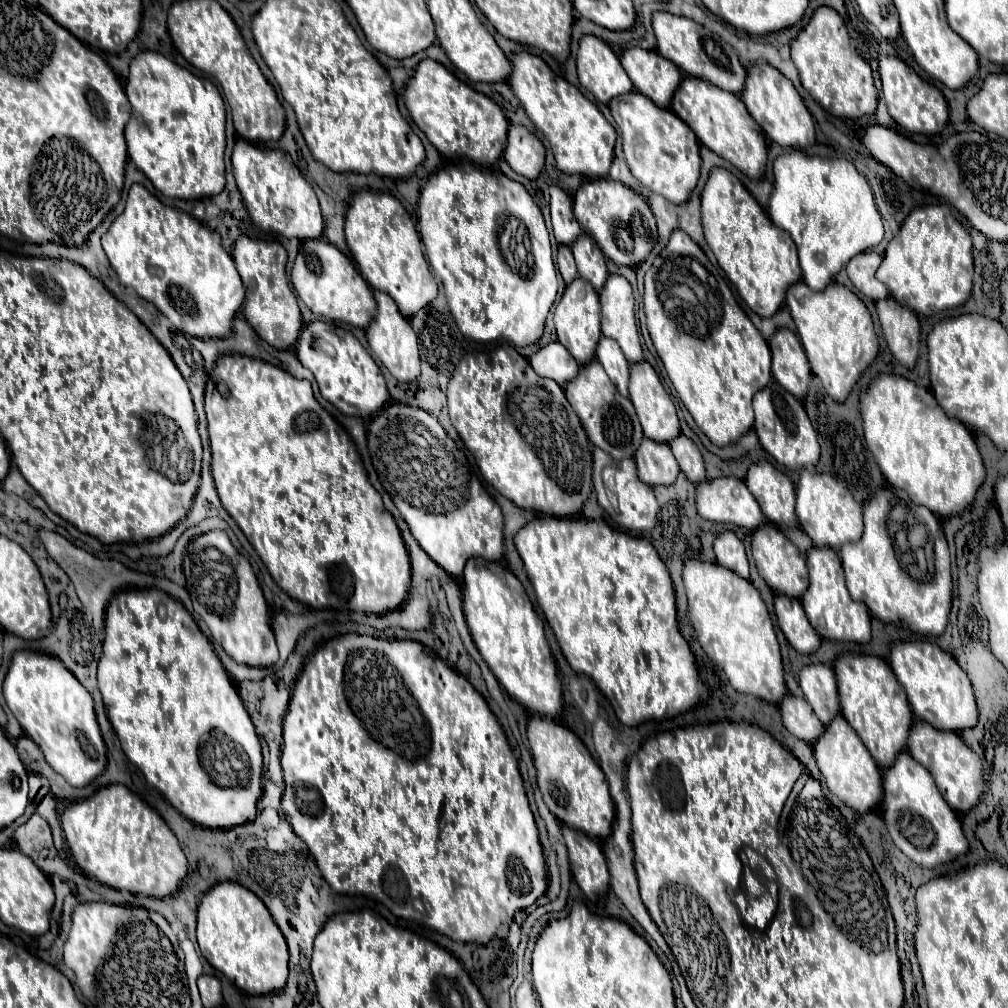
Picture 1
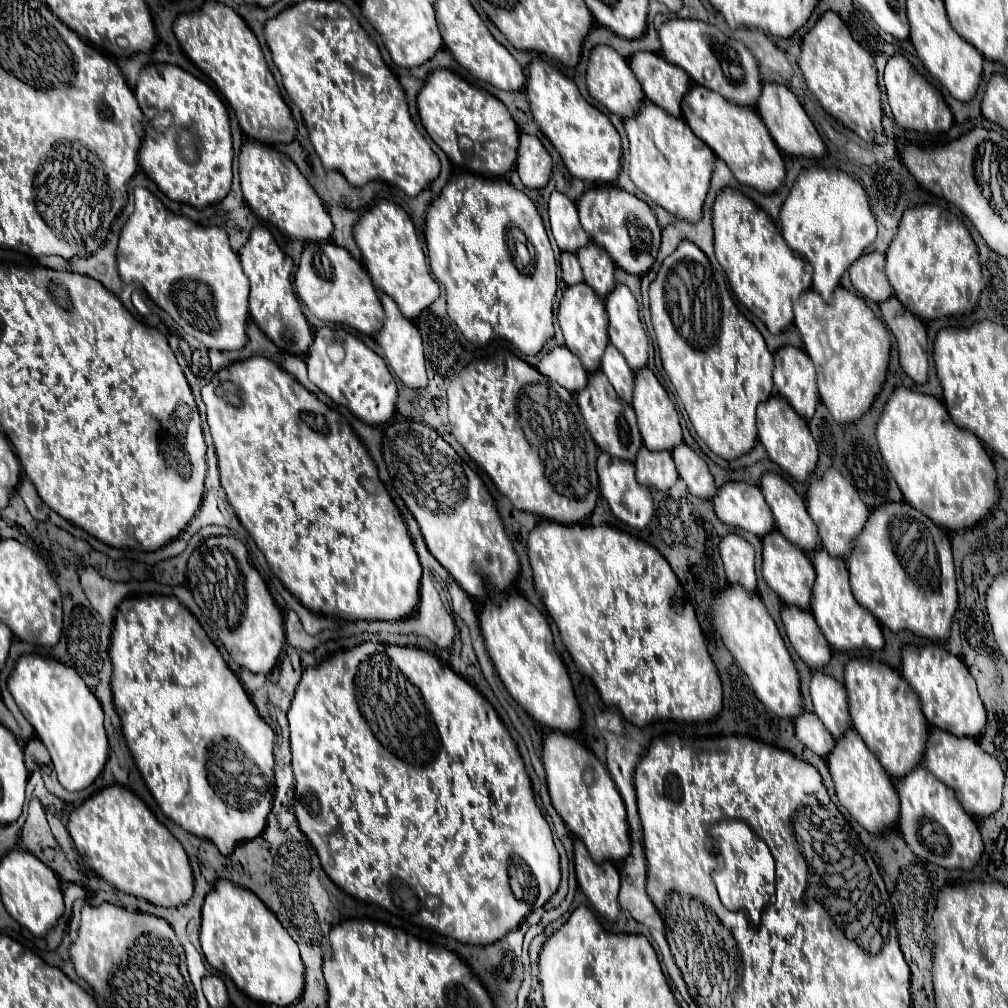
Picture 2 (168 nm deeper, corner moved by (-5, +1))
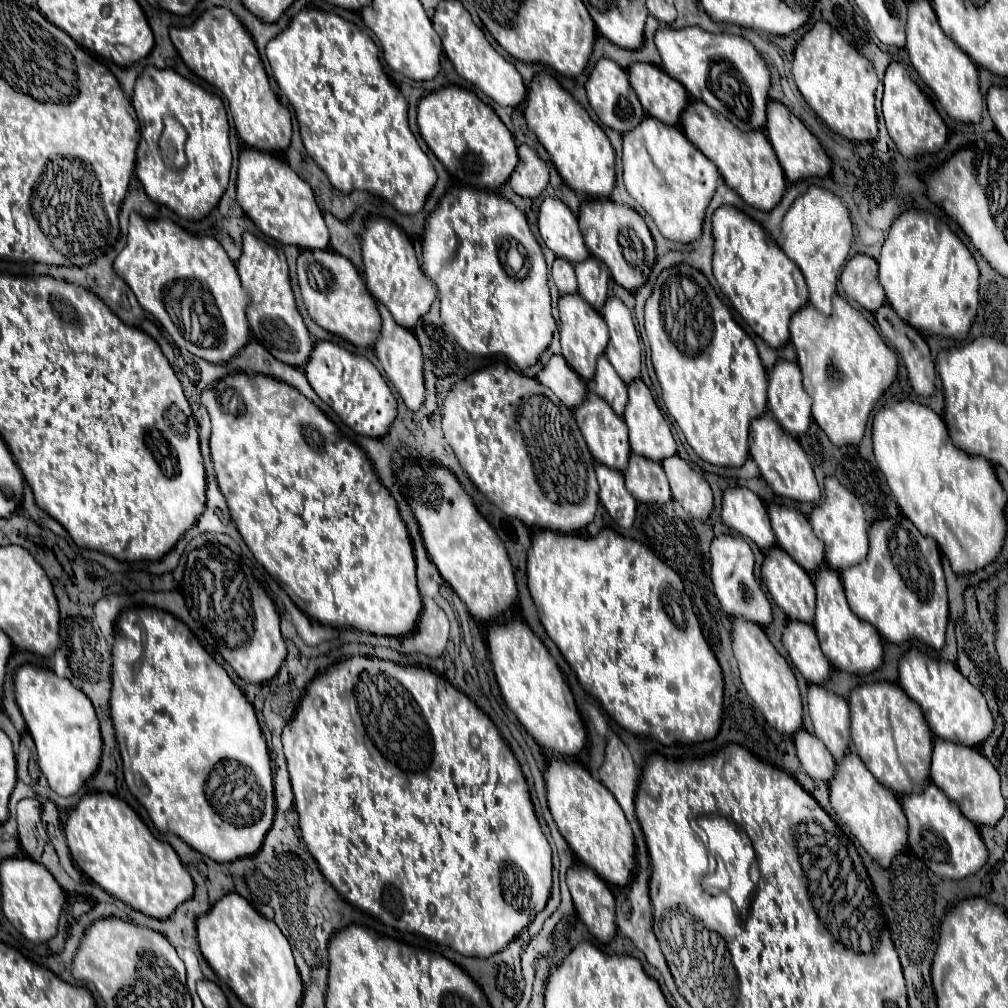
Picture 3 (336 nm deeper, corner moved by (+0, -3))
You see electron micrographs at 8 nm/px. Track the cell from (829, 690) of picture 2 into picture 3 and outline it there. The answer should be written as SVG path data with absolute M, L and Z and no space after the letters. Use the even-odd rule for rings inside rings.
M809 685L807 709L815 727L815 735L827 745L835 761L839 761L847 753L851 741L847 701L827 691L823 685Z

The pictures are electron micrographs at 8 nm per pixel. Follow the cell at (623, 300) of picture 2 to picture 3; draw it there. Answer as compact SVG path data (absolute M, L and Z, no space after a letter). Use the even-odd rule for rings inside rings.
M609 297L601 315L609 325L609 345L605 355L619 377L625 383L631 383L641 371L641 343L635 331L633 315L623 301L617 301L617 297Z

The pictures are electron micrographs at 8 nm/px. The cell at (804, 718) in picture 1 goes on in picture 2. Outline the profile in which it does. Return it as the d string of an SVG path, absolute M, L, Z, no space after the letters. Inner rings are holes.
M804 711L794 719L794 727L798 741L812 749L816 755L828 757L832 753L836 741L834 737L830 737L830 733L826 733L826 727L822 725L822 721L818 721L818 717L814 717L814 713Z

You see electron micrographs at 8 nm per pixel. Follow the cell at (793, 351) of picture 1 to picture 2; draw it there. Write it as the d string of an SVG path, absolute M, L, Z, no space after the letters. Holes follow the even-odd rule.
M786 345L774 353L774 385L802 419L812 419L818 405L816 369L802 349Z

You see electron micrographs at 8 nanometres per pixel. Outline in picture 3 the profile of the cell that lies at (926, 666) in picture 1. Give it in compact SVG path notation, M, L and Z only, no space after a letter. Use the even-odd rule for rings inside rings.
M913 647L899 661L899 685L923 709L929 729L939 739L977 747L993 731L995 723L985 703L985 697L949 661L935 661L929 655L921 653L917 647Z

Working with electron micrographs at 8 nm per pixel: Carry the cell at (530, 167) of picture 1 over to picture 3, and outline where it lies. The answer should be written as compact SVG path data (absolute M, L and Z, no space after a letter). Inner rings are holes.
M519 145L519 165L515 167L509 185L521 197L539 197L549 183L549 169L545 161L529 145Z

